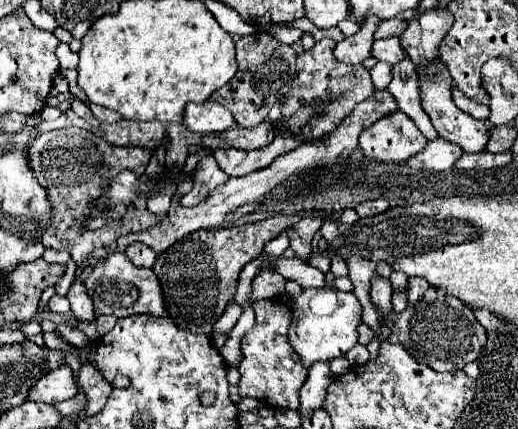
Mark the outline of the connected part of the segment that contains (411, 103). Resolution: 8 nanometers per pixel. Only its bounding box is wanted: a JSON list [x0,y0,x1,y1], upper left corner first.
[387,59,437,139]

